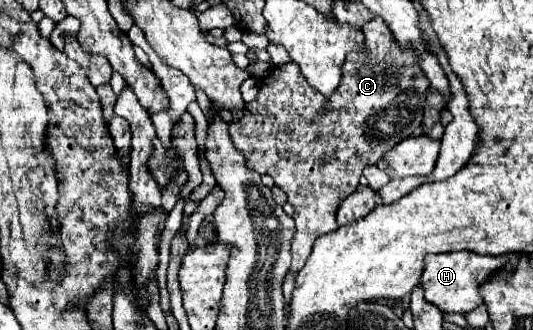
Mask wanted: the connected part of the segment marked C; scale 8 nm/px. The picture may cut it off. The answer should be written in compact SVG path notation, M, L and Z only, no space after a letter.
M374 17L362 27L364 33L364 51L350 53L344 61L344 75L338 89L344 89L344 107L326 109L326 99L318 95L306 79L302 79L296 63L286 63L274 67L268 77L260 81L260 89L254 101L248 103L248 111L240 121L230 123L230 137L234 137L234 147L238 147L246 157L246 167L256 173L270 173L274 183L288 195L288 203L294 205L296 235L292 239L292 267L290 271L298 273L306 263L316 237L338 229L336 211L340 203L358 189L362 171L366 165L378 163L378 159L398 145L402 139L410 137L422 123L422 109L428 91L428 79L420 71L414 55L410 51L398 49L392 39L392 33L382 23L380 17Z

